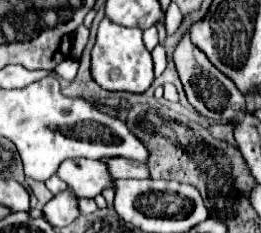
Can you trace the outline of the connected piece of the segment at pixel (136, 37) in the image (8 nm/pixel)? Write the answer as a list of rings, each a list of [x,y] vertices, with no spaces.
[[[102,20],[98,28],[96,46],[92,50],[92,78],[104,88],[114,92],[132,92],[142,94],[146,92],[154,82],[154,64],[152,56],[146,50],[142,42],[142,30],[140,28],[128,28],[114,24],[112,20]]]

